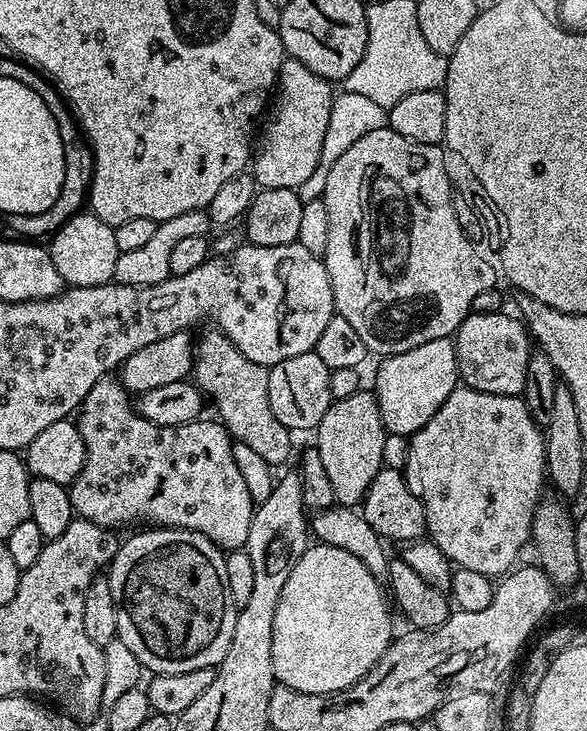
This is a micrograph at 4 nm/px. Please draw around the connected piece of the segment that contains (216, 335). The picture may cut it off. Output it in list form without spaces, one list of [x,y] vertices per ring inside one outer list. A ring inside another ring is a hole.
[[[211,330],[205,334],[194,348],[194,383],[209,401],[216,400],[216,408],[220,411],[219,419],[228,430],[228,435],[237,444],[250,446],[250,450],[273,466],[284,464],[292,456],[292,436],[293,433],[278,418],[274,418],[274,410],[270,410],[270,386],[268,385],[268,368],[258,362],[250,362],[238,346],[230,340],[225,332]]]

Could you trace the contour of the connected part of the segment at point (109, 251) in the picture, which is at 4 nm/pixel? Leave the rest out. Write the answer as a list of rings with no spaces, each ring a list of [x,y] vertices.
[[[84,210],[81,216],[72,216],[56,232],[52,244],[47,245],[49,254],[52,256],[54,266],[58,266],[58,274],[63,278],[65,285],[74,288],[89,288],[90,286],[102,286],[113,283],[112,275],[114,266],[120,257],[118,246],[114,243],[114,227],[111,224],[102,222],[91,211]]]

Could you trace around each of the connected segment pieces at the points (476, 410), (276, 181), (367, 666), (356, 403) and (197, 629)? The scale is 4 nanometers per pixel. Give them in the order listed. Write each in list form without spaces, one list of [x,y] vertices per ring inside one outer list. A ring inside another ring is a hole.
[[[457,386],[442,402],[438,414],[412,435],[409,444],[406,479],[424,503],[427,535],[456,568],[503,577],[517,563],[520,551],[529,547],[534,514],[545,495],[544,484],[546,488],[544,434],[523,399]]]
[[[285,58],[282,62],[280,77],[276,79],[274,99],[267,113],[268,121],[266,116],[254,148],[254,159],[250,164],[250,172],[256,175],[261,189],[298,190],[302,182],[306,182],[306,178],[310,178],[310,174],[318,170],[322,158],[322,142],[326,138],[326,128],[330,126],[330,110],[334,99],[332,88],[329,81],[323,80],[302,62],[291,58]]]
[[[313,543],[298,558],[298,566],[290,570],[282,598],[278,598],[278,610],[274,610],[277,681],[302,694],[345,692],[380,661],[392,644],[391,611],[385,585],[354,554]]]
[[[361,390],[349,398],[335,400],[322,416],[322,422],[314,430],[316,447],[329,475],[337,503],[341,507],[355,507],[363,501],[374,478],[385,467],[384,447],[390,441],[384,431],[383,416],[376,393]]]
[[[148,526],[133,532],[136,533],[125,544],[123,541],[117,547],[106,568],[114,606],[118,606],[117,637],[130,646],[141,669],[149,668],[152,674],[186,674],[190,670],[216,668],[226,658],[226,650],[230,650],[238,611],[226,579],[225,553],[210,538],[185,528]]]

